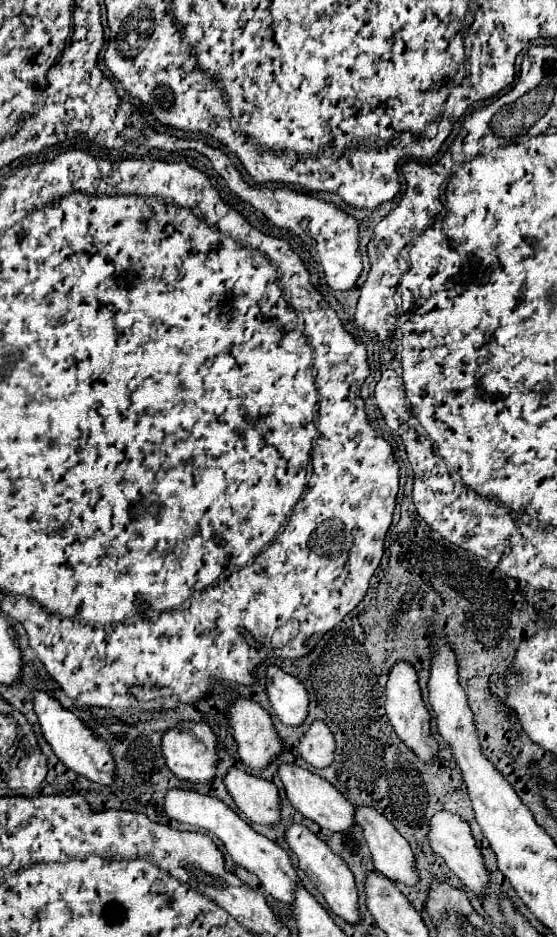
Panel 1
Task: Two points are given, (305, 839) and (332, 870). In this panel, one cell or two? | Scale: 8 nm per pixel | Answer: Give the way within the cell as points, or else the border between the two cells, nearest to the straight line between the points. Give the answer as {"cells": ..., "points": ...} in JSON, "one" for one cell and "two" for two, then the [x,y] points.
{"cells":"one","points":[[330,872]]}

